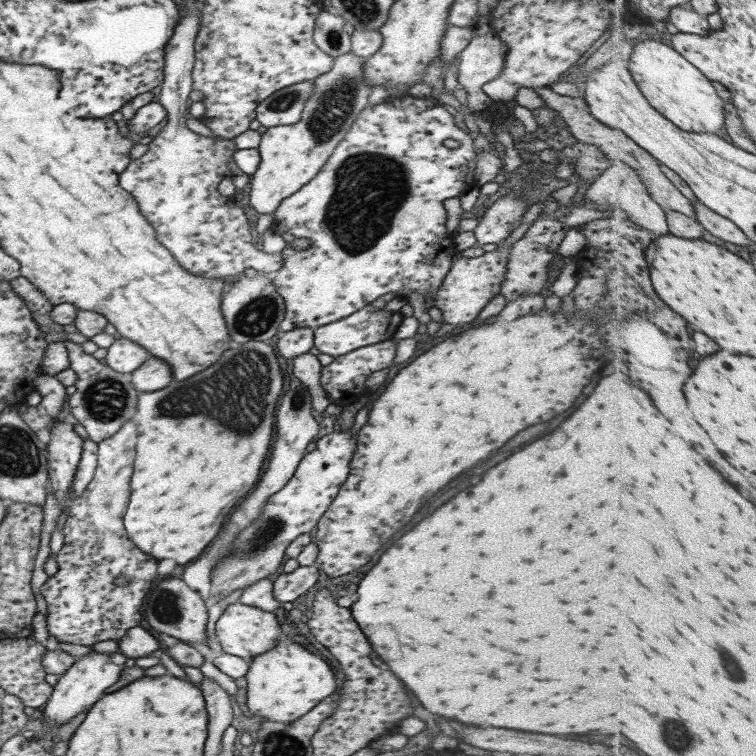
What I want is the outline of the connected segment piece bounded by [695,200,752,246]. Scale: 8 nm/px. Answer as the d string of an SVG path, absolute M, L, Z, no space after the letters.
M702 200L695 202L696 210L698 210L698 218L700 222L718 238L722 240L728 240L728 242L734 242L738 246L750 246L752 240L726 216L720 216L718 212L714 212L712 208L708 208Z

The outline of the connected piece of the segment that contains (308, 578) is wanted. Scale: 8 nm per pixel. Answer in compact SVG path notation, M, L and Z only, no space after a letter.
M299 566L293 572L281 573L273 582L274 597L281 603L296 601L323 578L315 566Z

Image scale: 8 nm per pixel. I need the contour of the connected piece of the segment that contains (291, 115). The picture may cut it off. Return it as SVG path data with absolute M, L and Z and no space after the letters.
M305 80L274 92L258 104L256 120L267 128L298 123L302 119L308 96L312 96L312 90L314 80Z

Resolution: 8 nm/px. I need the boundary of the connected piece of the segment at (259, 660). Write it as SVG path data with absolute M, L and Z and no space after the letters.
M281 637L272 650L254 656L246 673L247 702L253 717L292 724L336 690L335 670L326 660L292 640Z

